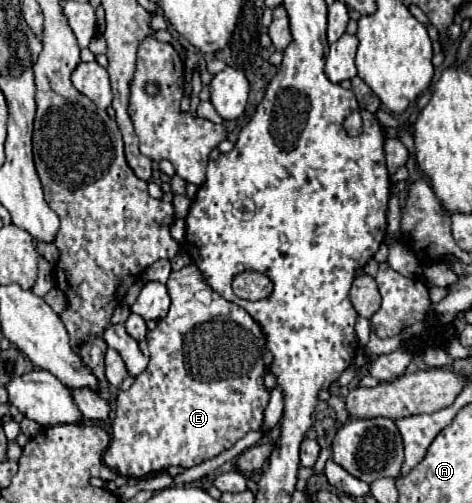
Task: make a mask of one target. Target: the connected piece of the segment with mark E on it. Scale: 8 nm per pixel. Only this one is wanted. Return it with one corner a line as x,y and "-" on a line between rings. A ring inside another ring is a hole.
185,265
183,269
173,271
165,285
171,297
169,313
165,319
157,321
157,327
153,331
147,333
147,343
151,351
147,369
139,377
135,377
129,391
117,393
113,439
107,447
107,453
103,455
103,461
111,469
115,469
119,475
135,479
155,475
169,465
179,465
187,469
219,455
225,449
231,449
235,441
261,427
263,411
269,403
269,391
263,385
265,335
261,327
253,321
253,317
243,307
215,293
201,279
201,273
199,269
195,269
195,265
-
207,347
215,353
215,359
211,357
211,363
217,363
217,375
213,379
201,381
199,371
203,361
199,361
199,355

